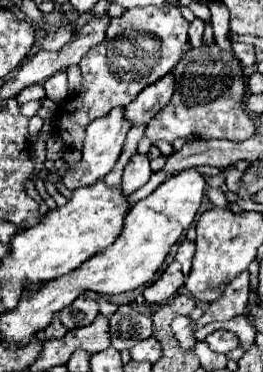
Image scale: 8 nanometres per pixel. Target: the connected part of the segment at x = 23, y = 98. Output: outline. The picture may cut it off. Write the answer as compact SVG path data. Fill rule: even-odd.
M30 85L30 87L26 87L24 91L20 91L20 93L18 93L16 101L22 105L22 103L26 103L26 101L32 101L32 99L42 99L42 97L46 97L44 87L42 87L42 85Z

